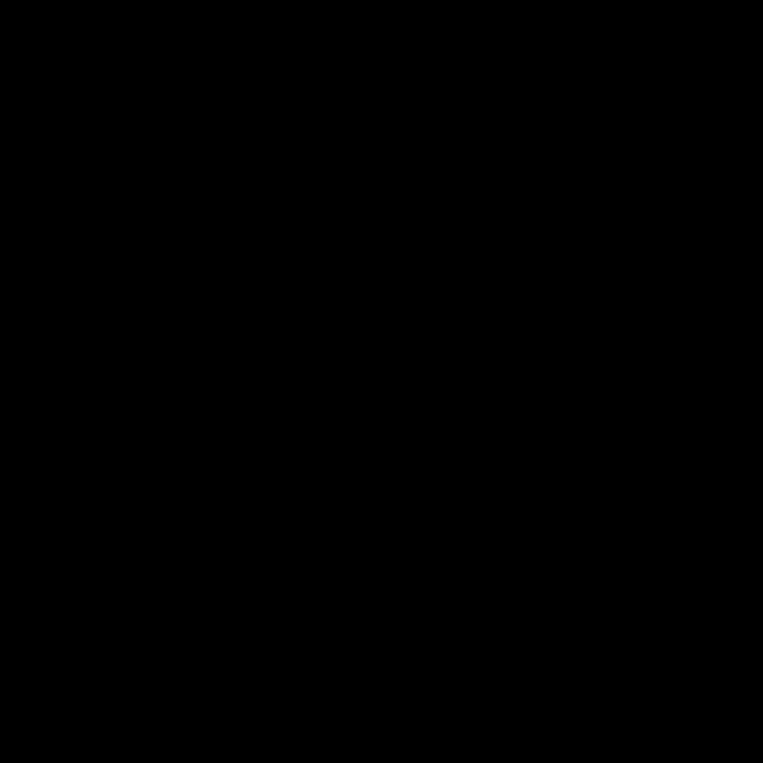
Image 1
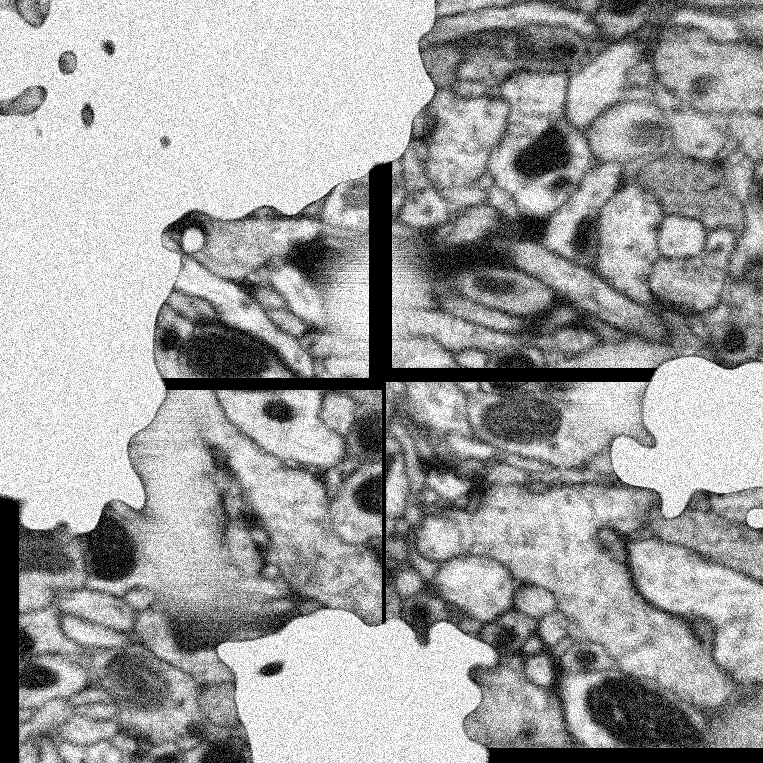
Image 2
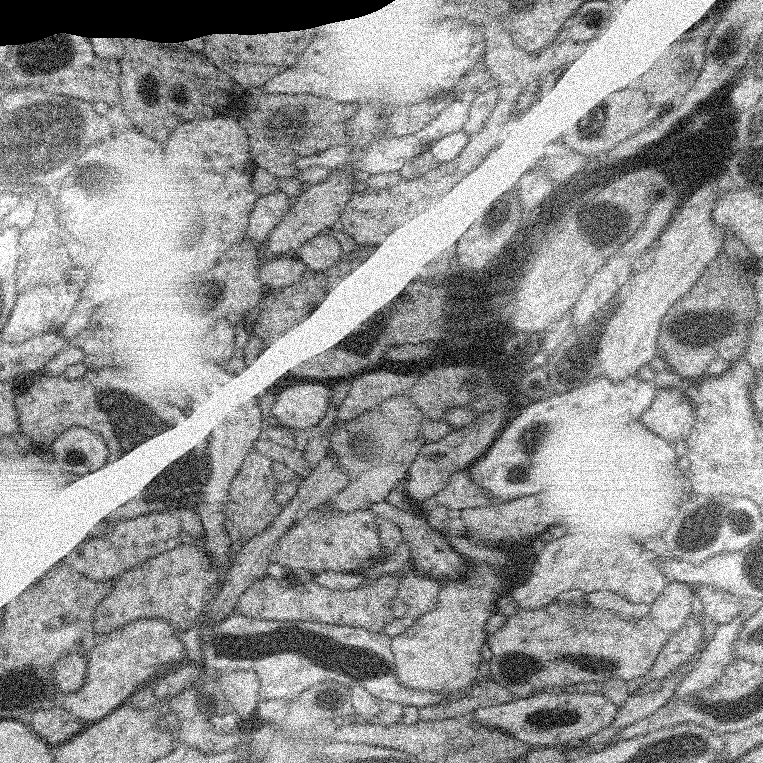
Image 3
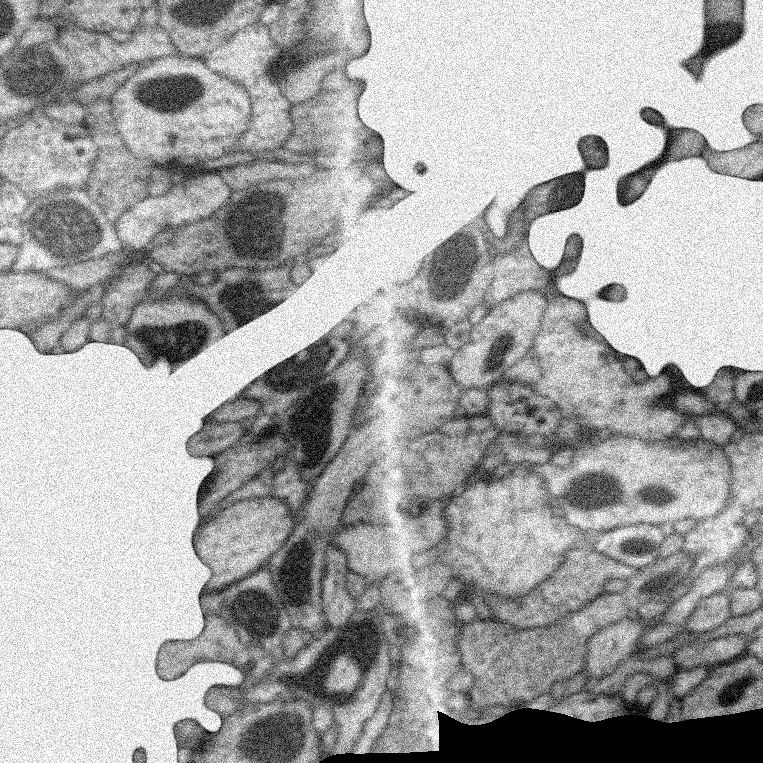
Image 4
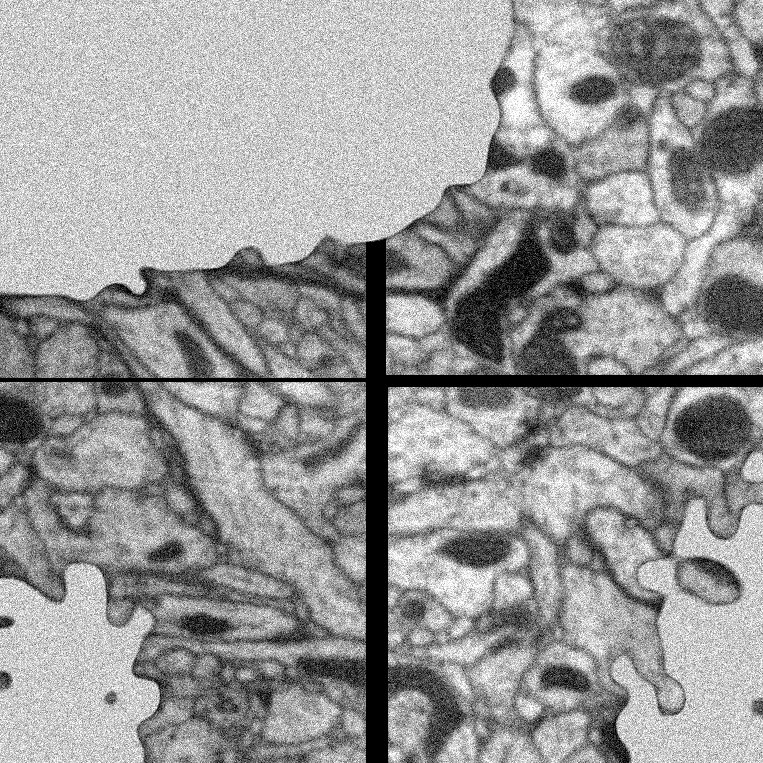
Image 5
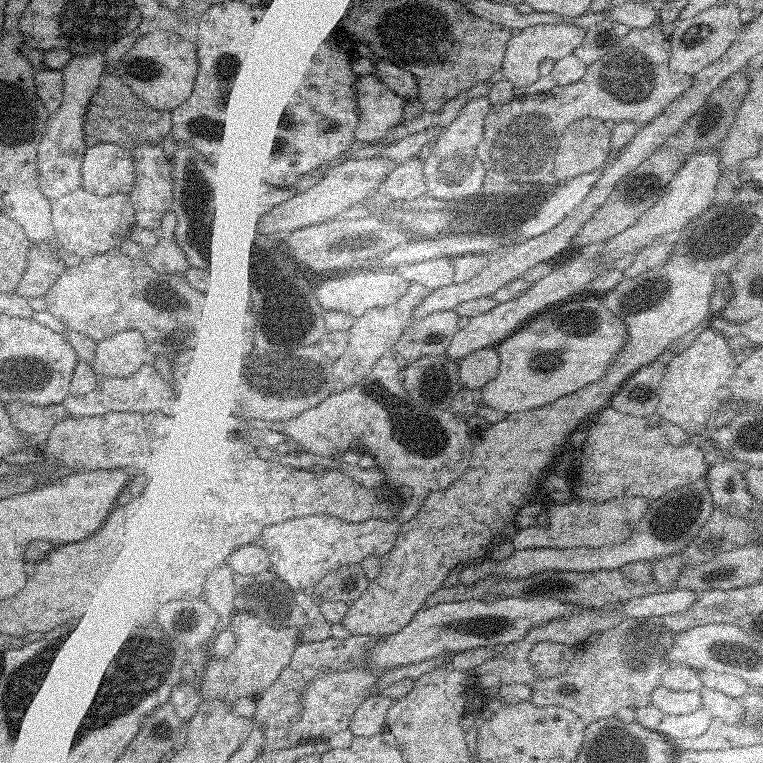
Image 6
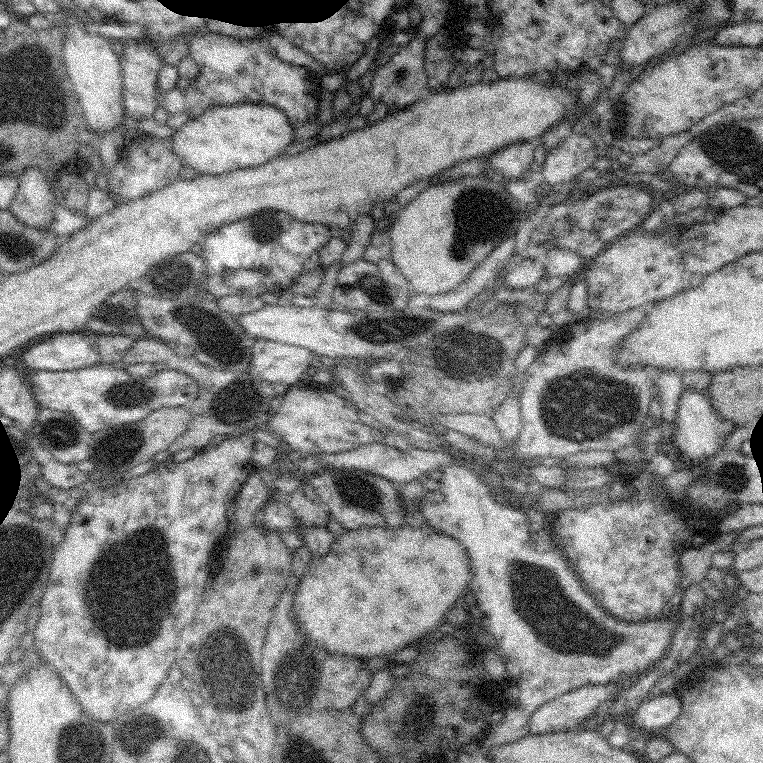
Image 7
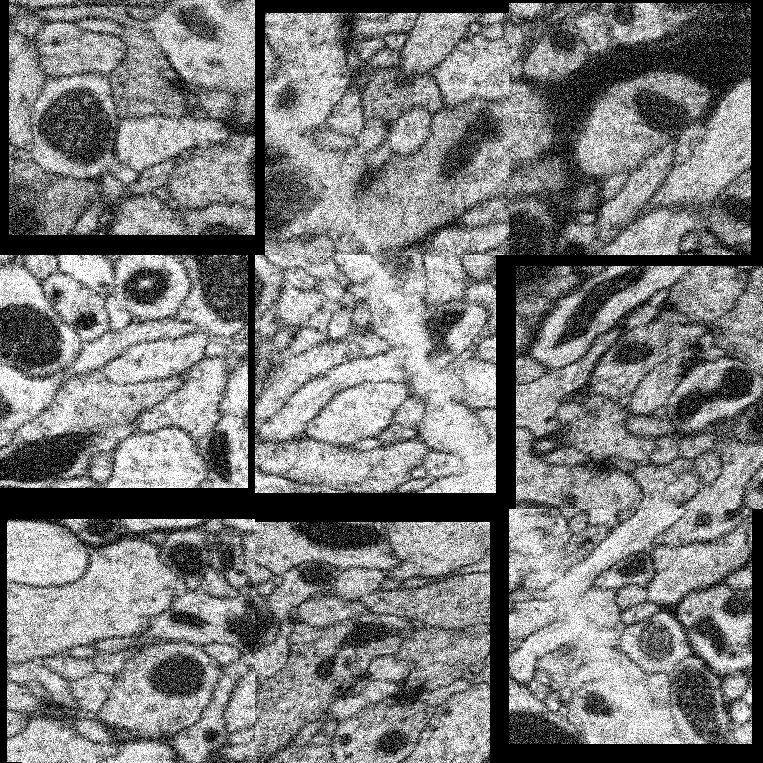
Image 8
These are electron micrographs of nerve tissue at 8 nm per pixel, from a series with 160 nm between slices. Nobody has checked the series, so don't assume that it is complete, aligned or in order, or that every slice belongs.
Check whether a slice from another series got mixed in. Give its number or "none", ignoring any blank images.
7

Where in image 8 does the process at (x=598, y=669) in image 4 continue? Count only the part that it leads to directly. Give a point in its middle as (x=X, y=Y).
(x=529, y=617)

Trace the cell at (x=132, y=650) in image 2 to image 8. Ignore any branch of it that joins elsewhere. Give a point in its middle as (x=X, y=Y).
(x=567, y=660)

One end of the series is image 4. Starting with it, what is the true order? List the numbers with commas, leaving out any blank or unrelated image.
4, 8, 3, 5, 6, 2

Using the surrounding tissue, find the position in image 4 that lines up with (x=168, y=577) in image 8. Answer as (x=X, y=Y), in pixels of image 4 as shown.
(x=245, y=633)

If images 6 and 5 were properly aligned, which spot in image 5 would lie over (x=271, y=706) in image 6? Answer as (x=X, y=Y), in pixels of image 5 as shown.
(x=471, y=740)

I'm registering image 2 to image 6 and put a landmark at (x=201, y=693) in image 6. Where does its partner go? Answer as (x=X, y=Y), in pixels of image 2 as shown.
(x=563, y=742)

